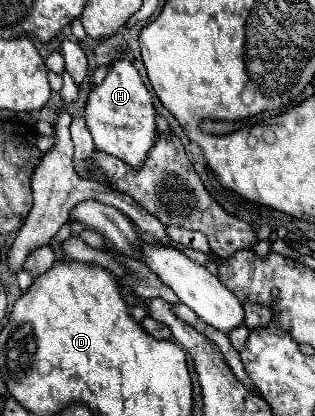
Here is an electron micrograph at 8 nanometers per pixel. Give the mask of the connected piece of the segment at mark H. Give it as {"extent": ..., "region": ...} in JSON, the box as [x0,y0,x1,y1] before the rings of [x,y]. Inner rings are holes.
{"extent":[85,61,157,169],"region":[[[129,61],[113,63],[105,81],[93,87],[85,107],[85,123],[97,151],[113,155],[133,169],[141,169],[157,139],[157,123],[151,93],[145,89],[137,69]]]}

